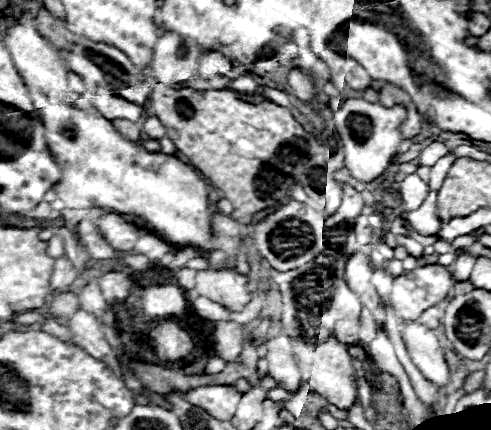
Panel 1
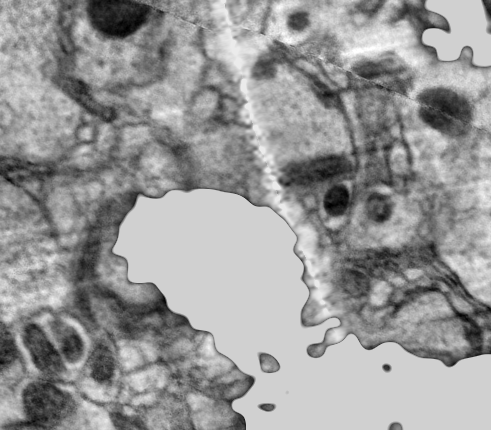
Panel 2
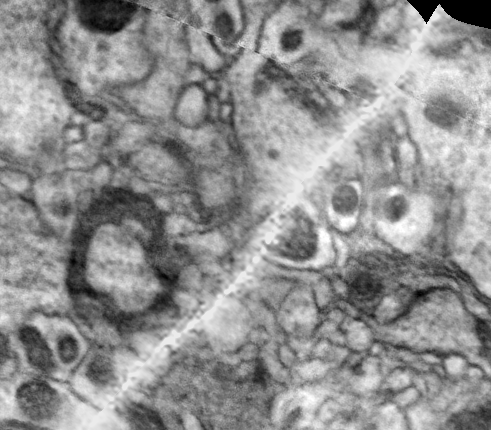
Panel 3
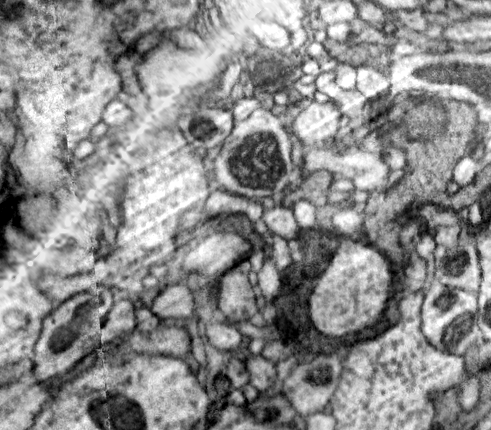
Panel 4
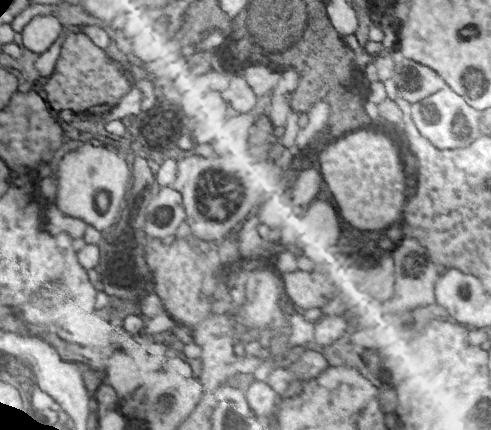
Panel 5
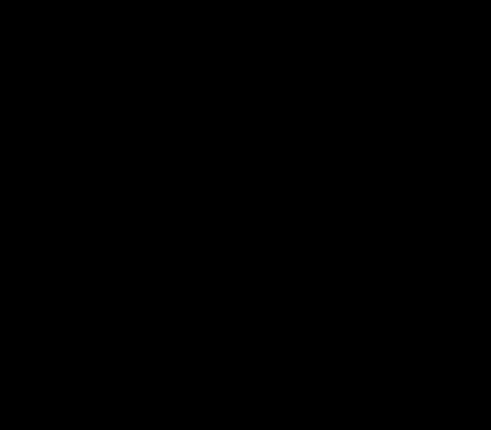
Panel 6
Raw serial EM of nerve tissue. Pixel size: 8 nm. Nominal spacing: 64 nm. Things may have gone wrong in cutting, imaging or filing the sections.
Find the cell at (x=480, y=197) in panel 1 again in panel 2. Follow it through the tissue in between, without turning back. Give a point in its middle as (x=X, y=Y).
(x=425, y=322)

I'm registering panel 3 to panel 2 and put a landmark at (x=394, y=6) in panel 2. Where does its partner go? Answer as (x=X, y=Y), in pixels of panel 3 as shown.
(x=388, y=23)

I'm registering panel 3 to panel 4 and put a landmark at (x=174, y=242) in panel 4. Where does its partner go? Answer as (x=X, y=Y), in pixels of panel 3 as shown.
(x=245, y=136)

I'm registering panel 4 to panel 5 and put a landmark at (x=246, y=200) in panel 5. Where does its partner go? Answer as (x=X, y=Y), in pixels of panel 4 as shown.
(x=266, y=186)

